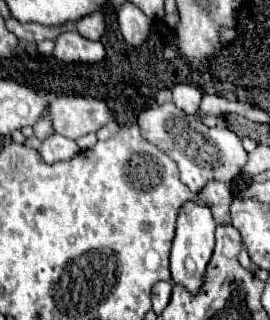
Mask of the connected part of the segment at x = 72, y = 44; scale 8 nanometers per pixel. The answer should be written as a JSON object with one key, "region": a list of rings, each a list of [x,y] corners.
{"region":[[[70,30],[70,32],[62,32],[56,40],[54,40],[54,58],[58,58],[60,62],[100,62],[106,56],[106,50],[100,42],[92,42],[86,40],[78,34],[78,30]]]}

